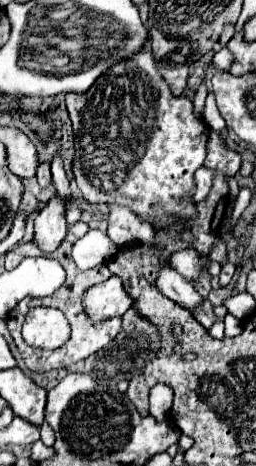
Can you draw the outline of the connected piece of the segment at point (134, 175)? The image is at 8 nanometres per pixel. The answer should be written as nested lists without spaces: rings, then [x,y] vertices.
[[[148,41],[144,43],[144,47],[138,53],[134,53],[134,57],[128,57],[128,59],[112,65],[104,75],[100,75],[86,93],[68,93],[66,95],[66,109],[68,109],[68,115],[72,119],[72,127],[74,127],[74,147],[76,147],[72,171],[74,171],[76,183],[80,187],[80,191],[82,191],[82,197],[88,203],[120,203],[120,205],[126,205],[138,217],[146,219],[154,227],[168,227],[168,225],[172,225],[178,219],[194,219],[194,213],[196,213],[196,205],[192,201],[192,193],[196,189],[196,185],[194,185],[194,171],[206,159],[206,125],[204,125],[202,119],[198,119],[198,117],[192,115],[192,107],[194,105],[192,105],[190,99],[170,95],[170,89],[168,89],[166,81],[162,79],[162,75],[158,73],[156,65],[154,65],[152,47],[150,47]]]

